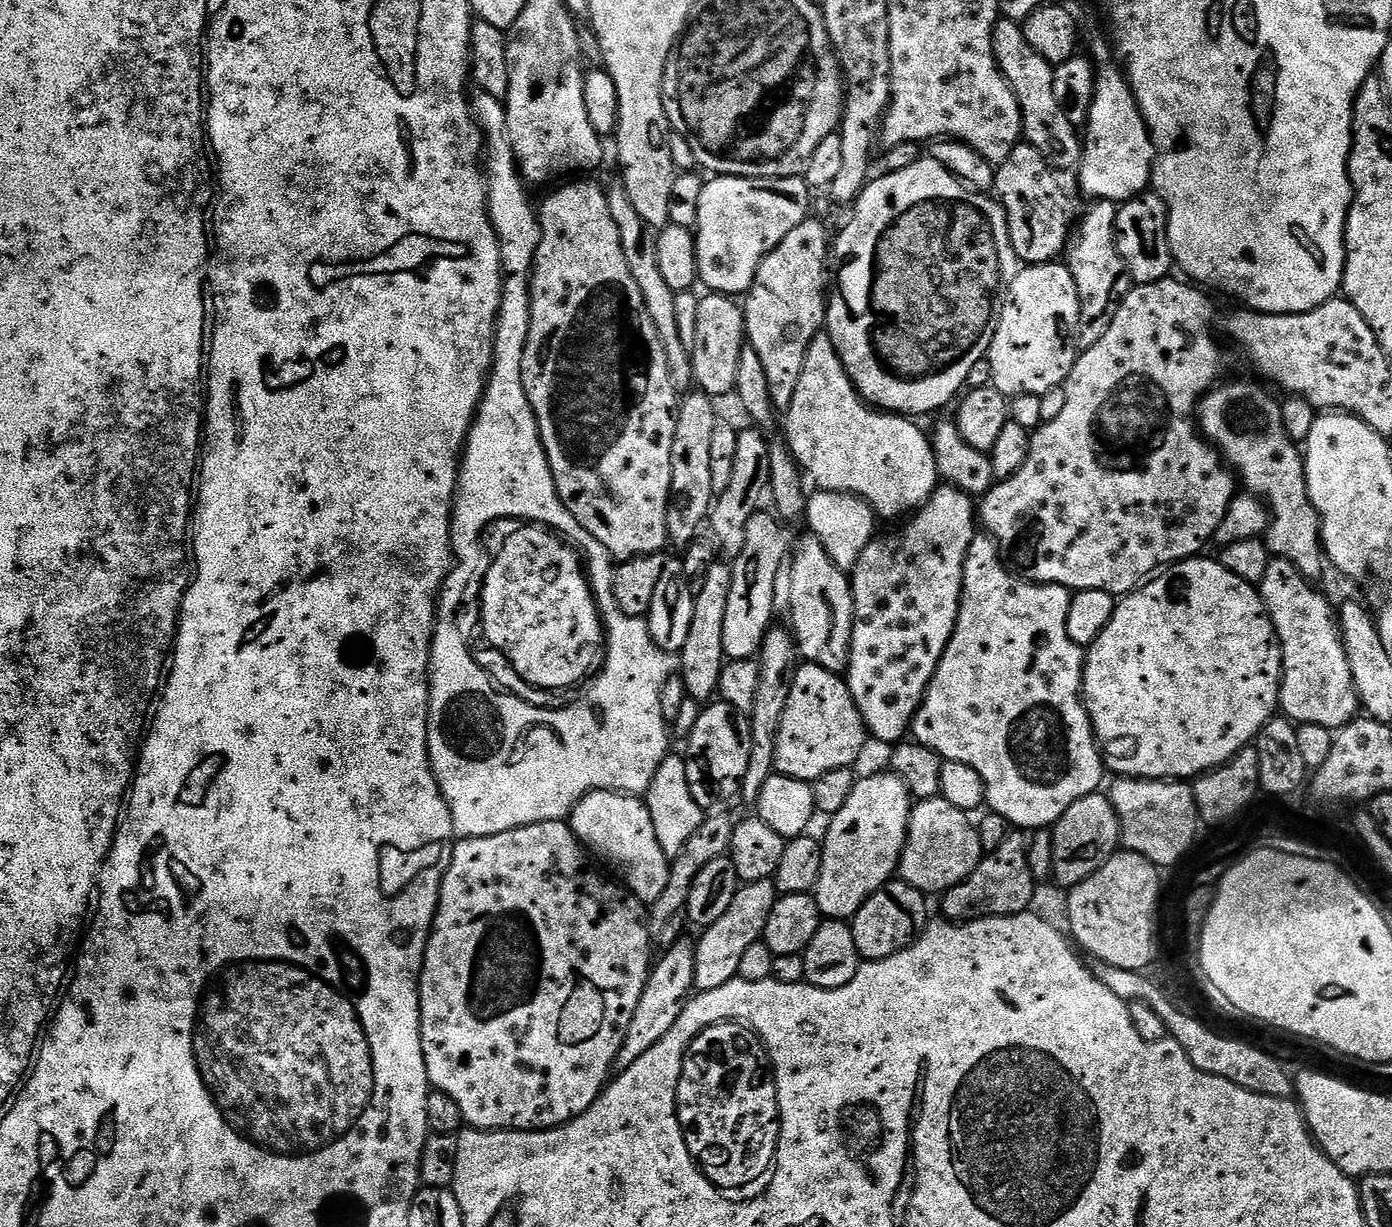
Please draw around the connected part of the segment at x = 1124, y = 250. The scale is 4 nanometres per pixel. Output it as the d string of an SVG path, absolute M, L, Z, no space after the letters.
M1145 190L1131 200L1123 201L1116 209L1116 245L1118 254L1122 254L1128 274L1136 284L1149 284L1169 279L1171 268L1174 268L1170 242L1168 241L1168 207L1166 202L1157 196L1155 191Z

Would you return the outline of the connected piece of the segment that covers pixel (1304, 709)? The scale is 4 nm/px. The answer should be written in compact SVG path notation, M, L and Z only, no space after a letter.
M1272 558L1258 591L1280 639L1284 670L1280 677L1279 711L1296 724L1339 730L1357 719L1360 695L1356 693L1344 641L1340 638L1337 609L1316 587L1289 560Z

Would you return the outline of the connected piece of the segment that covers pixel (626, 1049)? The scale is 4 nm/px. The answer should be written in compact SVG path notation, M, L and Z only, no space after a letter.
M688 938L680 939L663 953L664 957L655 961L648 974L648 981L642 990L642 998L638 998L638 1010L634 1010L634 1018L630 1018L630 1026L626 1030L626 1038L616 1055L615 1067L623 1070L629 1068L650 1046L654 1046L666 1034L670 1034L670 1026L678 1022L678 1014L682 1014L686 1001L694 992L694 958L695 943Z

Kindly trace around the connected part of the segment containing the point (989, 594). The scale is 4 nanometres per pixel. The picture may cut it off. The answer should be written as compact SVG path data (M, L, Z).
M977 534L974 542L968 551L968 557L964 563L964 593L960 599L960 613L958 614L958 622L954 634L950 638L950 642L946 646L946 654L942 658L942 662L938 666L938 670L934 674L934 678L928 683L928 692L924 696L924 701L920 704L920 709L916 712L916 718L912 721L910 729L911 735L914 737L915 743L925 744L930 746L944 760L953 760L954 762L966 762L966 766L974 766L974 770L978 770L978 774L982 774L982 782L984 783L984 799L987 807L993 812L1002 814L1002 818L1008 820L1009 825L1016 830L1044 830L1049 826L1055 825L1056 821L1062 818L1062 814L1066 814L1066 810L1070 810L1070 806L1074 806L1074 802L1078 802L1078 798L1086 798L1091 792L1097 791L1106 777L1106 765L1104 757L1100 751L1100 746L1096 742L1096 734L1092 731L1092 720L1088 716L1088 711L1084 709L1084 701L1082 699L1082 689L1084 686L1084 658L1086 655L1085 649L1079 648L1074 641L1066 634L1066 614L1070 610L1070 602L1072 601L1073 593L1062 587L1061 584L1034 584L1015 574L1006 567L1001 555L1000 549L995 540L987 534Z

